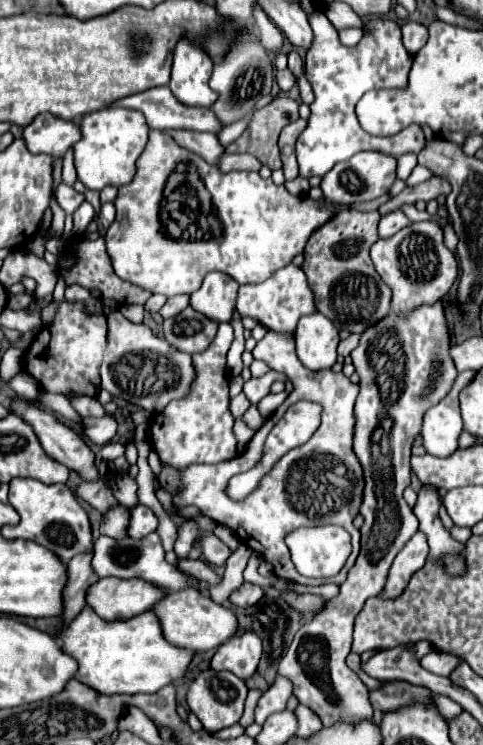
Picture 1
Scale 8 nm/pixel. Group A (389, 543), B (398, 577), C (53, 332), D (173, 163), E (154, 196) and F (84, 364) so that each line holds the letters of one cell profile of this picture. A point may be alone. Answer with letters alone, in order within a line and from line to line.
A
B
C F
D E

